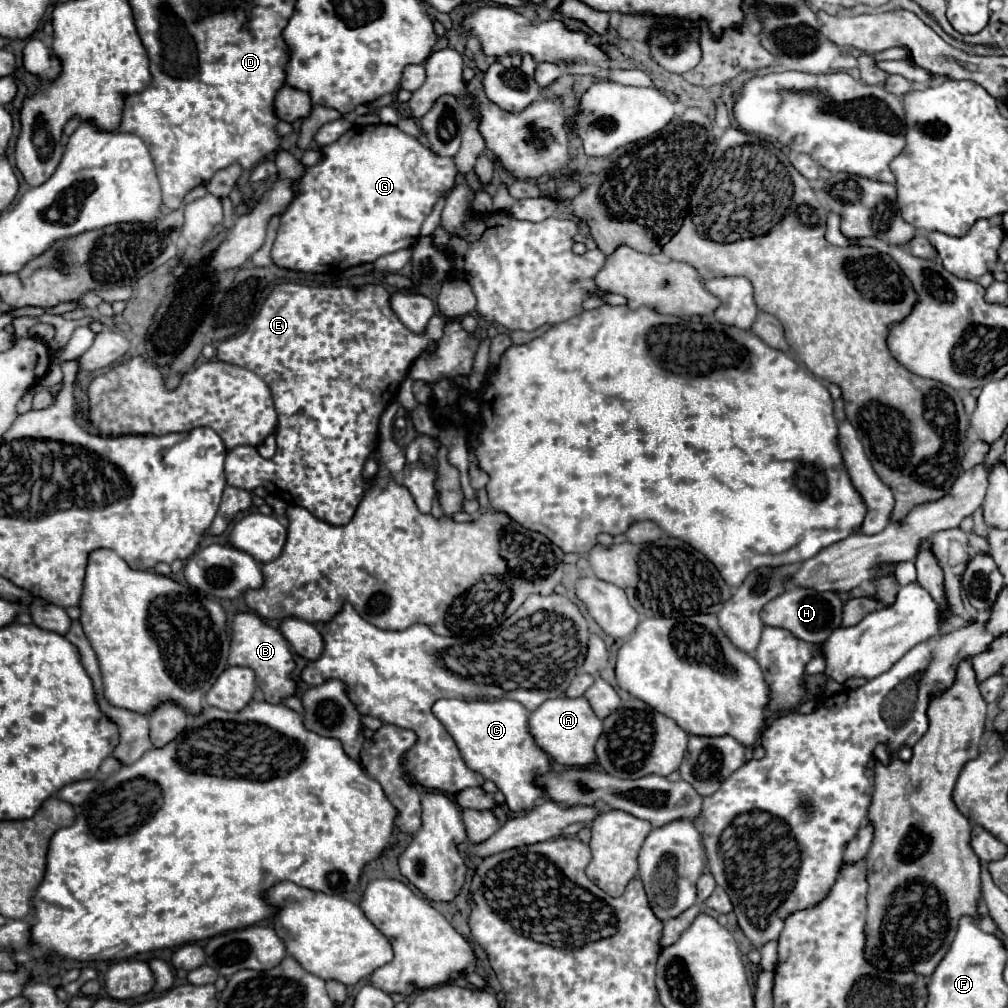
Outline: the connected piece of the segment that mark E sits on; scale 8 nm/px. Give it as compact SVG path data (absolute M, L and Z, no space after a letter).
M280 283L272 289L272 293L268 295L268 299L262 303L260 313L256 315L256 319L248 325L248 329L232 339L226 339L218 345L216 357L224 363L230 365L238 365L244 369L254 371L260 379L264 379L264 383L270 387L276 411L278 411L278 439L276 439L276 455L272 459L264 459L256 447L234 447L228 455L226 455L226 479L228 485L232 487L240 487L246 491L254 491L256 487L264 487L272 497L288 503L288 505L300 505L306 507L312 515L316 515L318 519L332 523L332 525L346 525L352 515L356 513L356 507L366 491L366 483L362 479L362 469L366 459L374 453L376 445L378 445L378 419L384 413L384 409L388 407L388 401L394 399L394 395L400 389L400 383L406 379L412 363L420 357L420 353L426 349L426 345L430 341L438 341L442 337L442 329L444 329L444 319L440 315L434 315L428 323L428 331L424 335L412 335L412 331L408 331L404 327L404 323L398 319L398 315L392 311L390 307L390 299L388 292L382 285L362 285L362 287L306 287L306 285L296 285L296 283Z

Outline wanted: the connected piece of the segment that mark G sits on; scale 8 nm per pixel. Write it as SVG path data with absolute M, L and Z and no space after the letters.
M378 123L378 125L358 125L358 127L352 127L350 131L346 131L340 139L336 139L334 143L326 145L326 147L320 147L320 151L324 153L322 161L314 167L308 167L306 169L306 175L300 183L300 193L298 197L292 201L292 205L282 213L282 219L280 219L280 229L278 229L278 235L276 235L276 241L274 241L274 247L272 247L272 261L278 265L278 267L284 267L284 269L294 269L294 271L302 271L302 273L342 273L350 267L356 267L356 265L364 265L364 263L372 263L376 261L378 257L382 255L390 255L394 251L400 251L400 249L412 249L416 243L418 243L418 235L420 235L420 227L424 223L424 219L432 213L432 207L434 203L438 201L440 195L446 195L452 187L454 187L454 181L456 181L456 165L454 165L454 159L452 157L436 157L430 153L430 149L426 149L418 137L414 135L408 135L408 133L402 133L396 125L384 125L384 123Z

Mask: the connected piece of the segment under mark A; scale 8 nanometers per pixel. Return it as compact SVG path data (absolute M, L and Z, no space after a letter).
M556 697L544 701L536 711L530 713L528 719L528 731L534 737L536 745L548 753L554 761L566 765L566 767L586 767L596 759L594 745L600 737L600 719L592 711L590 703L584 697Z

